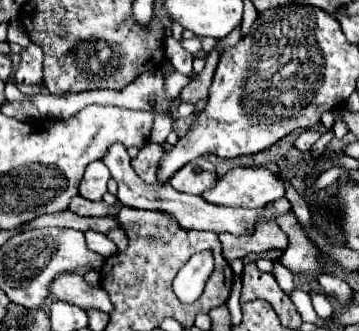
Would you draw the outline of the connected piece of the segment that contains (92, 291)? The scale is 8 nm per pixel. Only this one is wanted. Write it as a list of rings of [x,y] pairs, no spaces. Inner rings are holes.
[[[63,273],[61,277],[57,277],[51,283],[49,291],[59,301],[77,305],[85,311],[87,309],[99,309],[99,311],[105,311],[105,313],[113,311],[113,305],[109,301],[107,291],[101,285],[99,287],[89,285],[79,273]]]

